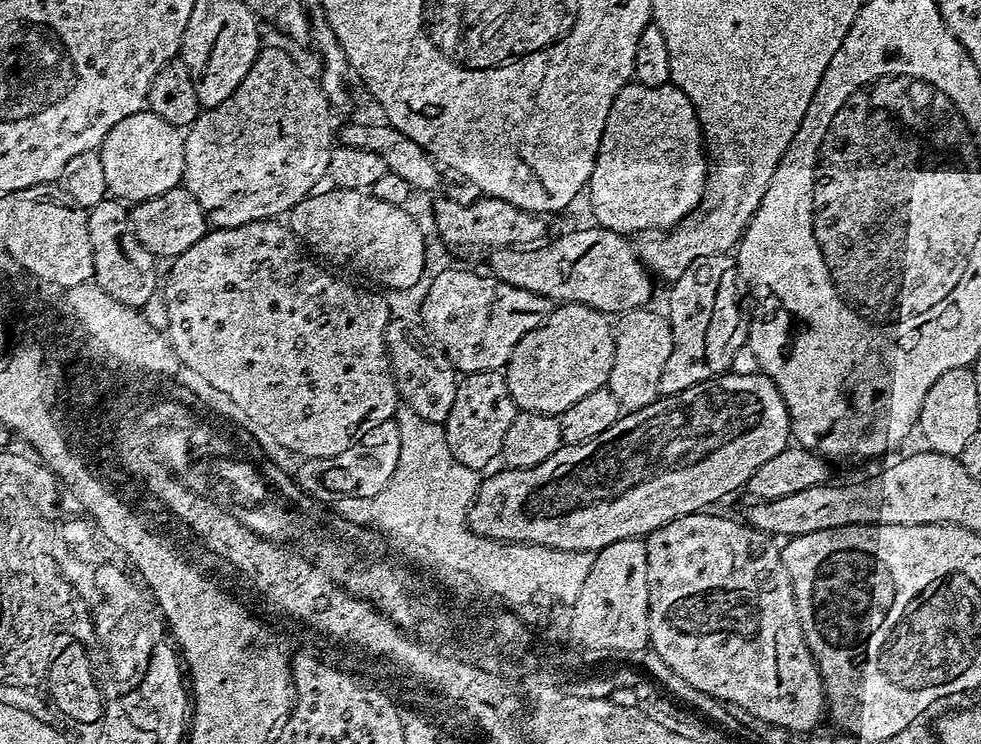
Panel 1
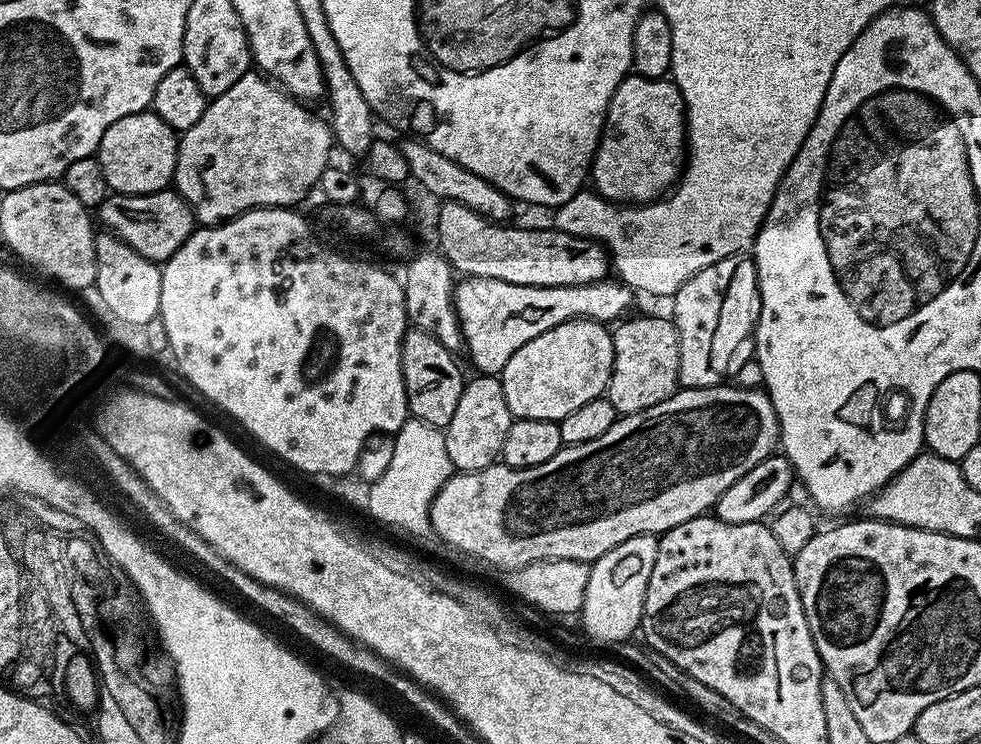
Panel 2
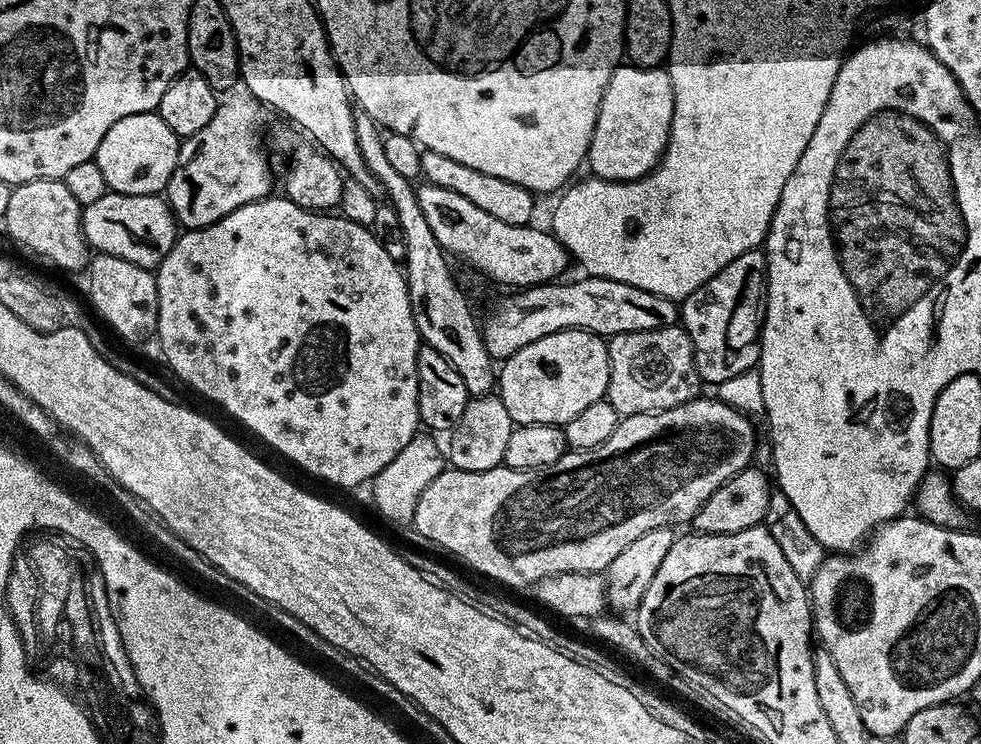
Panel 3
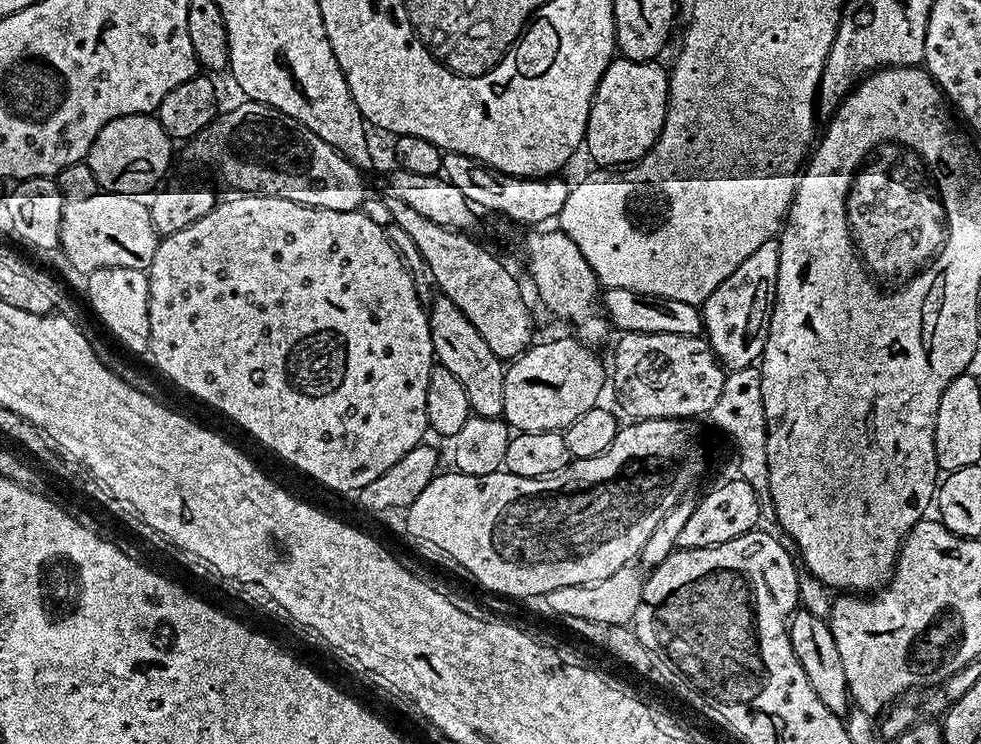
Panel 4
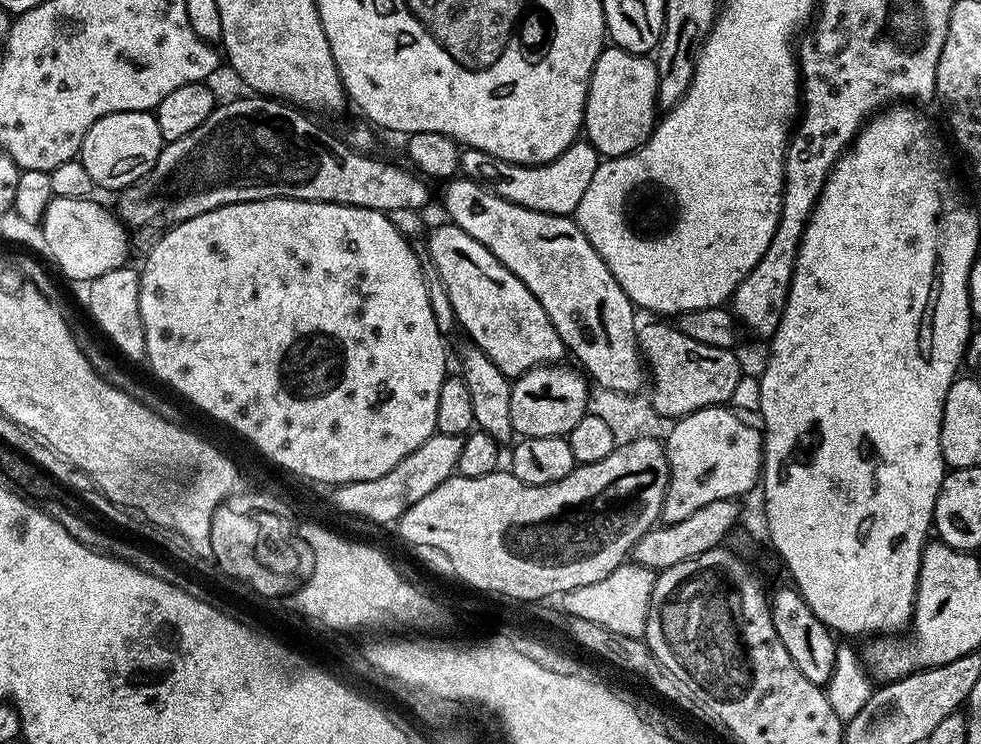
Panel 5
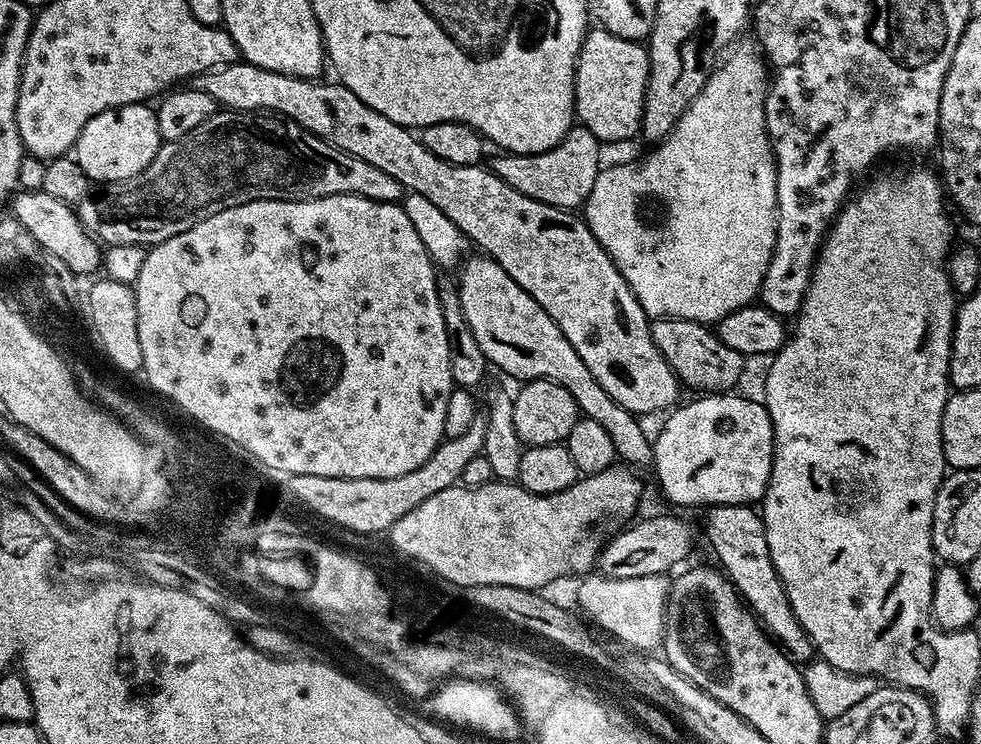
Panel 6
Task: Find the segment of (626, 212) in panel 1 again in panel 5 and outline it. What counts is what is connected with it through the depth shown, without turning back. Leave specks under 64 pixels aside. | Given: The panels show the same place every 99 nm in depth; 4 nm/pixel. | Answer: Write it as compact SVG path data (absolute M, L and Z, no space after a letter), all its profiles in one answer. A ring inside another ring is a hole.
M615 46L605 47L592 71L584 107L583 135L601 157L625 156L641 148L658 123L655 59Z

